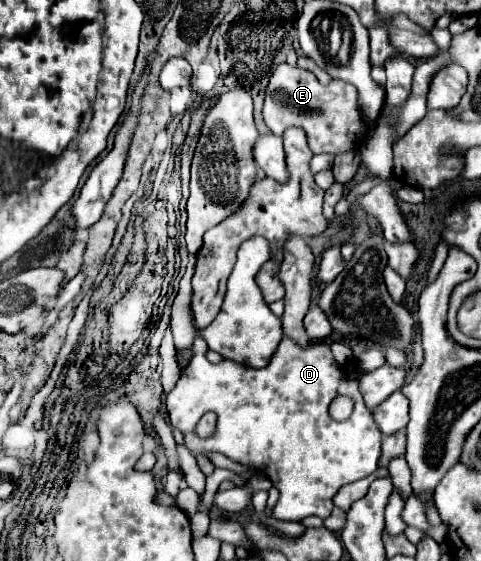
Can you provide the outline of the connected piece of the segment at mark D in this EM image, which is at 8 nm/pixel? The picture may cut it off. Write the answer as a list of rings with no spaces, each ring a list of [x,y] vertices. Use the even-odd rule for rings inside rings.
[[[201,336],[193,340],[189,350],[193,352],[189,364],[181,370],[181,378],[177,380],[175,388],[165,394],[165,406],[171,426],[181,430],[185,446],[191,452],[203,456],[207,452],[221,452],[231,460],[237,460],[241,464],[253,464],[253,468],[261,468],[261,472],[269,476],[269,480],[281,494],[279,502],[271,512],[271,518],[301,522],[307,516],[319,516],[325,520],[333,510],[333,496],[339,492],[341,486],[357,482],[377,470],[377,462],[381,458],[381,432],[375,426],[371,412],[367,412],[367,406],[357,390],[357,380],[361,372],[357,370],[353,374],[353,364],[343,368],[343,372],[333,362],[329,344],[317,342],[309,344],[309,348],[303,350],[297,348],[293,340],[283,338],[271,362],[261,370],[243,368],[243,364],[237,364],[233,360],[221,360],[219,364],[211,364],[205,356],[209,350],[207,342]],[[337,396],[349,396],[355,402],[353,414],[343,422],[333,420],[329,414],[329,404]],[[207,412],[217,414],[215,436],[199,438],[195,434],[195,426]]]

